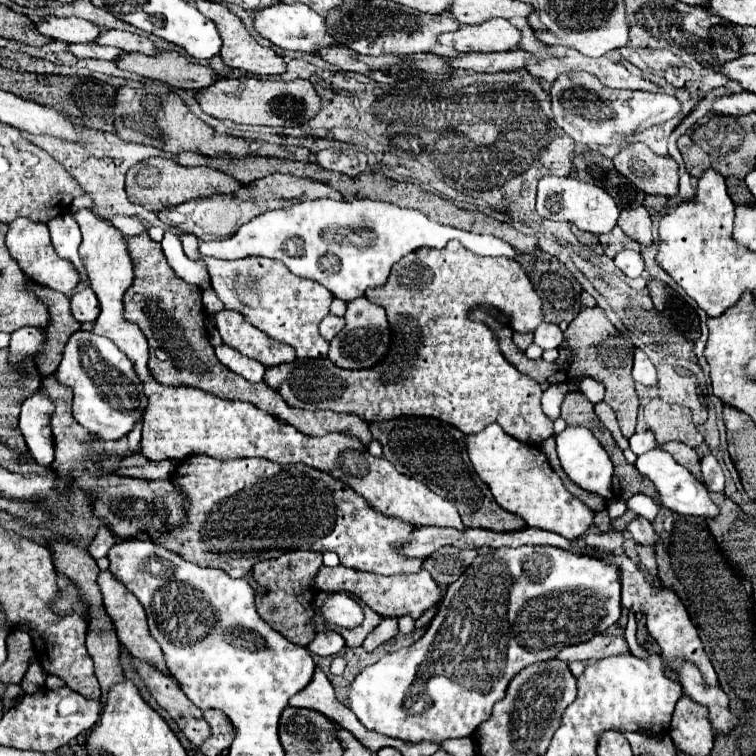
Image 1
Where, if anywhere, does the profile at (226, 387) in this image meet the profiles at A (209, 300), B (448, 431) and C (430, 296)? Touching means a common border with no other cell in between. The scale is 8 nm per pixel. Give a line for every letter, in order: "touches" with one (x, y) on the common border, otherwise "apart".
A: touches (203, 304)
B: touches (368, 430)
C: touches (312, 409)

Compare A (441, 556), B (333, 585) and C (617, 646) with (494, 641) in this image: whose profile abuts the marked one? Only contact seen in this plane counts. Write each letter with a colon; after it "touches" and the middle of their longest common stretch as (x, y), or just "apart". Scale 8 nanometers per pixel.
A: touches (464, 571)
B: touches (440, 597)
C: touches (578, 643)

